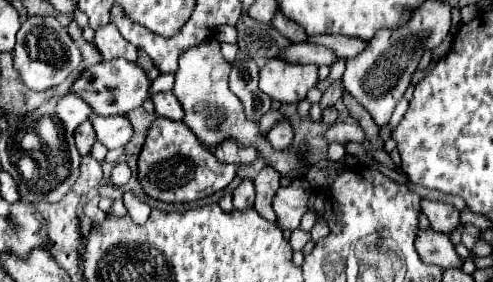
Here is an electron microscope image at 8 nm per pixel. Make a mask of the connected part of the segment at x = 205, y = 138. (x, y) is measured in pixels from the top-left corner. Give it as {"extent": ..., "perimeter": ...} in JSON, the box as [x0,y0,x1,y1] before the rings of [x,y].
{"extent":[174,39,306,175],"perimeter":[[[214,39],[188,49],[180,57],[180,67],[176,71],[176,83],[174,83],[174,95],[182,103],[184,123],[192,129],[192,133],[200,139],[200,143],[208,149],[216,147],[218,143],[226,139],[236,139],[240,145],[254,145],[258,153],[268,163],[272,163],[272,167],[280,175],[294,175],[296,171],[306,167],[306,163],[302,163],[298,155],[286,153],[286,151],[274,151],[270,143],[258,135],[258,125],[246,119],[240,101],[228,89],[228,73],[230,73],[230,65],[222,59],[220,43]]]}

